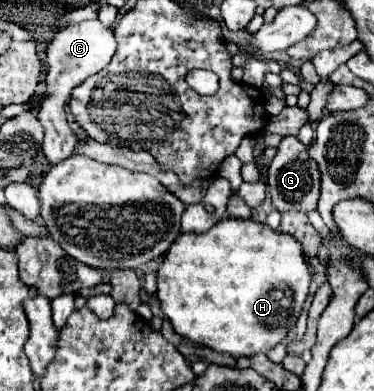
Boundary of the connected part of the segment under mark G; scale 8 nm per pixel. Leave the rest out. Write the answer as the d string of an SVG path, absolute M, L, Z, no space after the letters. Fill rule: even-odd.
M298 136L282 138L278 152L272 160L272 166L268 170L268 188L270 188L272 204L278 212L300 210L308 214L316 210L320 198L320 168L318 162L308 154L308 146L302 144Z

